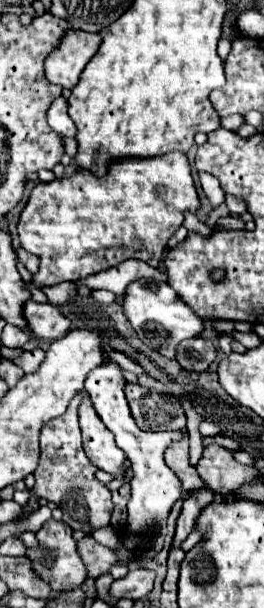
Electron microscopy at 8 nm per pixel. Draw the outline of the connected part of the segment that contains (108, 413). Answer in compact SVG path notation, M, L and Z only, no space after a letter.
M110 361L106 365L92 369L84 381L84 389L92 397L96 413L100 415L104 425L114 433L118 447L132 461L134 479L130 483L132 499L128 503L128 523L130 523L128 527L132 531L140 531L140 533L148 533L148 531L158 533L160 525L164 525L164 521L170 513L170 507L174 505L174 501L178 501L182 497L182 483L176 477L176 473L164 463L164 451L174 441L178 441L186 433L186 429L168 431L168 433L142 433L130 415L130 407L124 397L124 385L126 385L126 381L124 381L122 369L116 361Z

